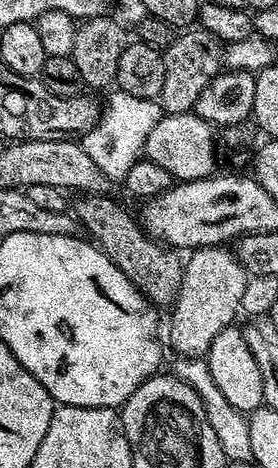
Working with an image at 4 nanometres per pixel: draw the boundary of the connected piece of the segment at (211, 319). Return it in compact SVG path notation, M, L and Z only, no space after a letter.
M224 245L220 246L203 246L200 250L194 250L188 255L187 261L184 263L181 272L181 287L177 293L177 297L173 299L171 303L171 311L173 315L169 318L169 338L167 334L167 342L174 346L178 351L176 352L182 358L199 358L208 355L211 348L211 340L215 340L215 336L219 336L219 332L223 332L223 328L234 325L238 321L237 314L241 310L241 301L243 300L244 289L247 288L247 284L250 279L250 275L245 271L245 266L239 259L237 259L236 253L232 249L226 248Z

